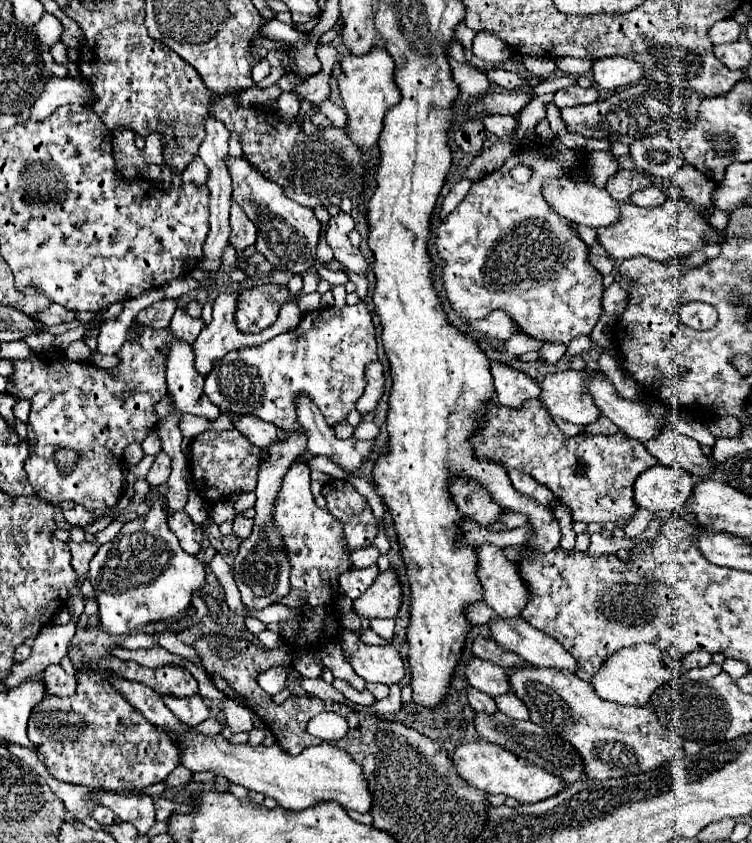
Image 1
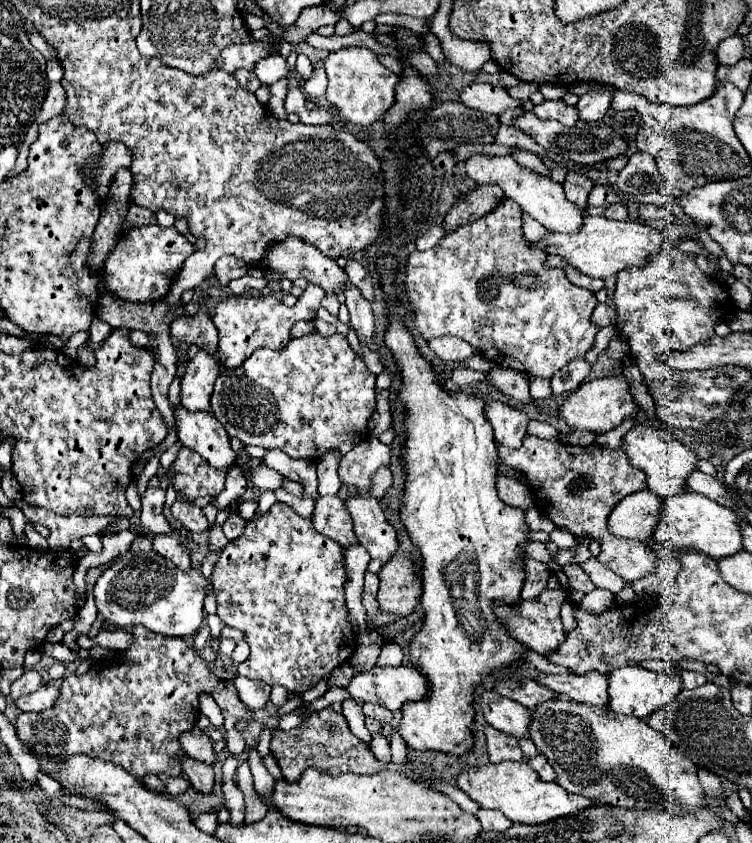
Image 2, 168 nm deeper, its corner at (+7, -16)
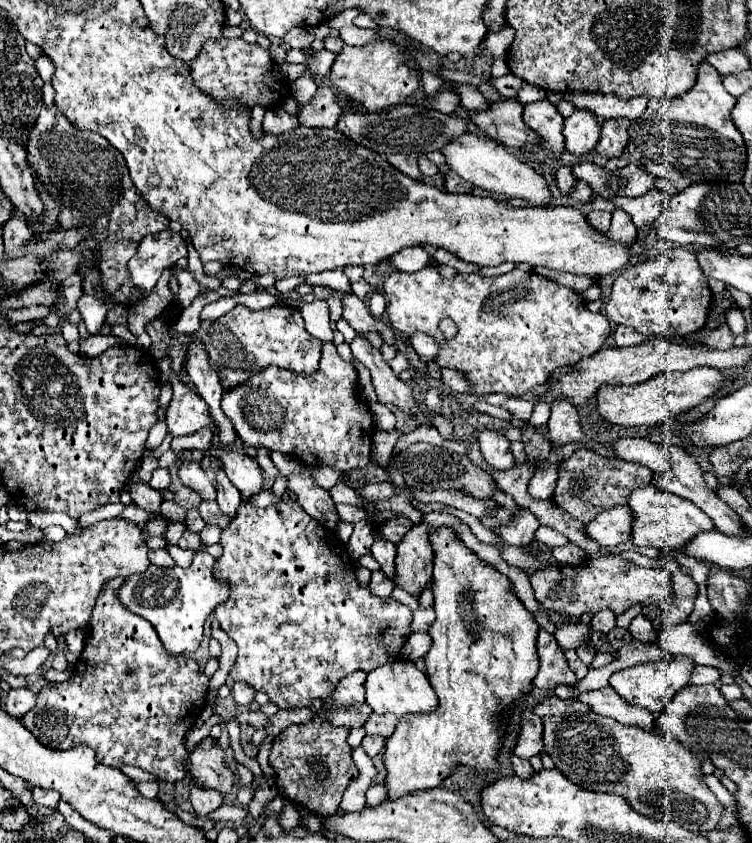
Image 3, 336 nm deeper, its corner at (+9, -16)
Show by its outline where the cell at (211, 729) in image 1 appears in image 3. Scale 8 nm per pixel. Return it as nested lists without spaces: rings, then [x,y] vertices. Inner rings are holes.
[[[192,780],[190,782],[190,802],[198,816],[208,816],[222,804],[222,794],[214,792],[214,790],[198,788],[198,784],[194,784],[194,780]]]

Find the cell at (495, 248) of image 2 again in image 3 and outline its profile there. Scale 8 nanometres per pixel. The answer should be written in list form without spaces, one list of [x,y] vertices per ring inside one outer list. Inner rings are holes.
[[[428,264],[414,274],[392,272],[384,282],[384,296],[388,300],[386,312],[390,324],[408,336],[424,332],[436,338],[442,344],[436,362],[442,368],[456,368],[464,372],[464,376],[474,384],[474,394],[504,392],[508,396],[522,396],[536,384],[546,382],[556,368],[570,366],[574,364],[574,360],[582,360],[598,352],[610,334],[610,322],[606,320],[606,316],[592,314],[586,308],[586,300],[578,292],[554,280],[548,280],[546,276],[522,270],[500,276],[456,274],[452,278],[444,278],[438,264]],[[442,318],[452,318],[456,322],[458,332],[452,340],[442,338],[438,326]]]

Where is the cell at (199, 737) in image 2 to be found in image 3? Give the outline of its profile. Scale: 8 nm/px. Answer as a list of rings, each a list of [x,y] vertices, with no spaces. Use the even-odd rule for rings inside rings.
[[[208,740],[198,742],[190,754],[190,778],[198,780],[204,788],[214,788],[222,794],[228,794],[234,786],[232,772],[224,766],[224,750]]]

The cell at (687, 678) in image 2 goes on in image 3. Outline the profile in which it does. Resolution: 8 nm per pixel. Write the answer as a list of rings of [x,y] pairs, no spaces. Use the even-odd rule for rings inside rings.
[[[696,666],[690,674],[690,684],[712,684],[720,678],[720,672],[712,666]]]

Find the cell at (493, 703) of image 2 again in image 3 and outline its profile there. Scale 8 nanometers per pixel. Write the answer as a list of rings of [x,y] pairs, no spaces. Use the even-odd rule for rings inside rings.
[[[526,710],[520,716],[520,734],[514,746],[514,754],[520,758],[530,758],[538,752],[542,752],[542,720]]]

